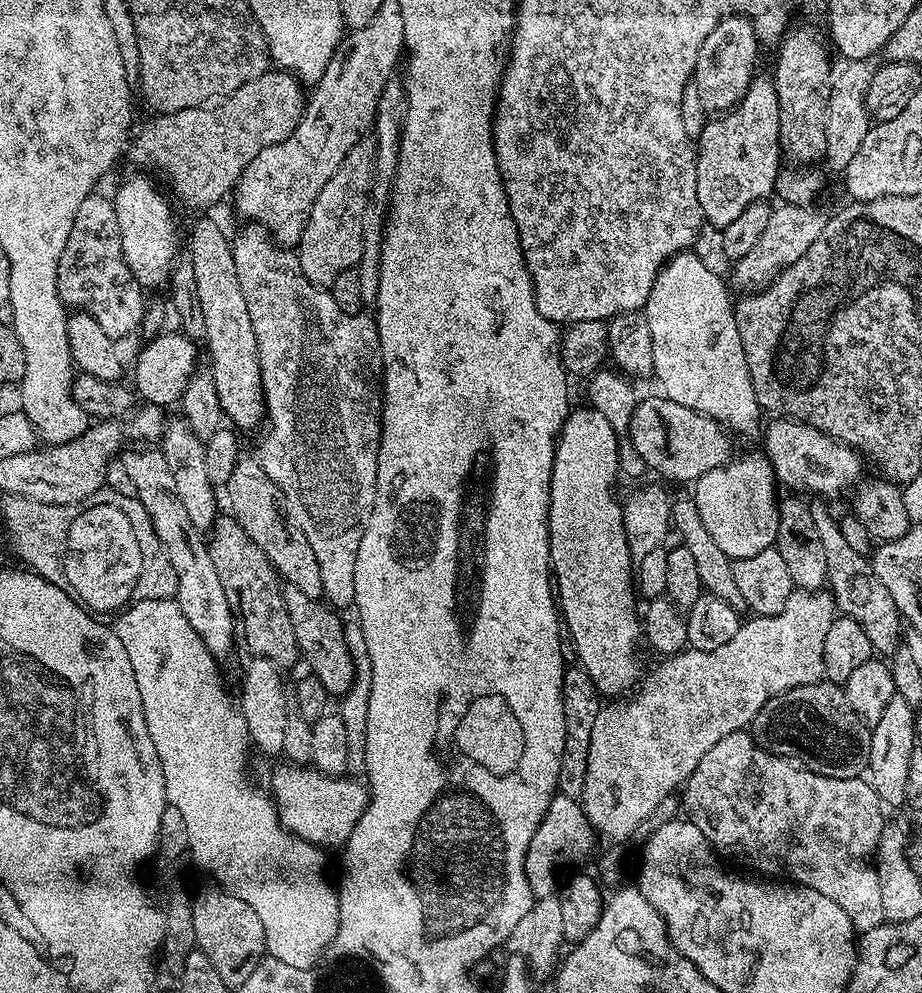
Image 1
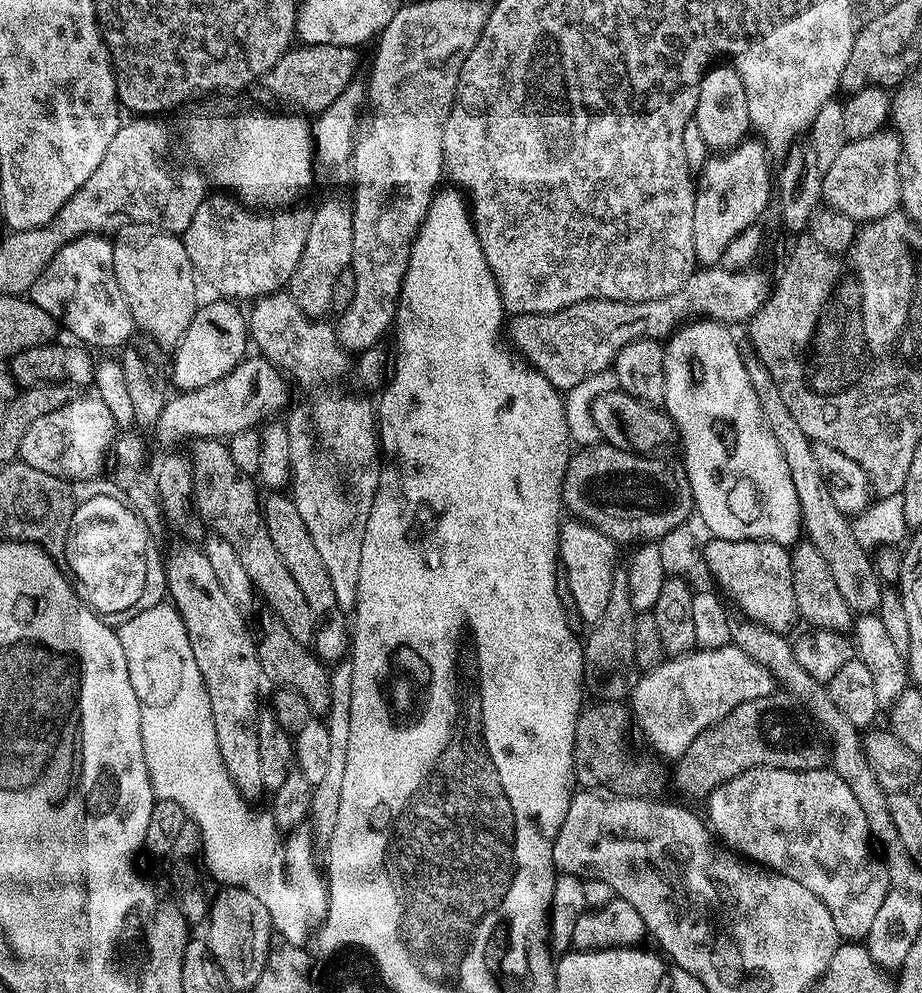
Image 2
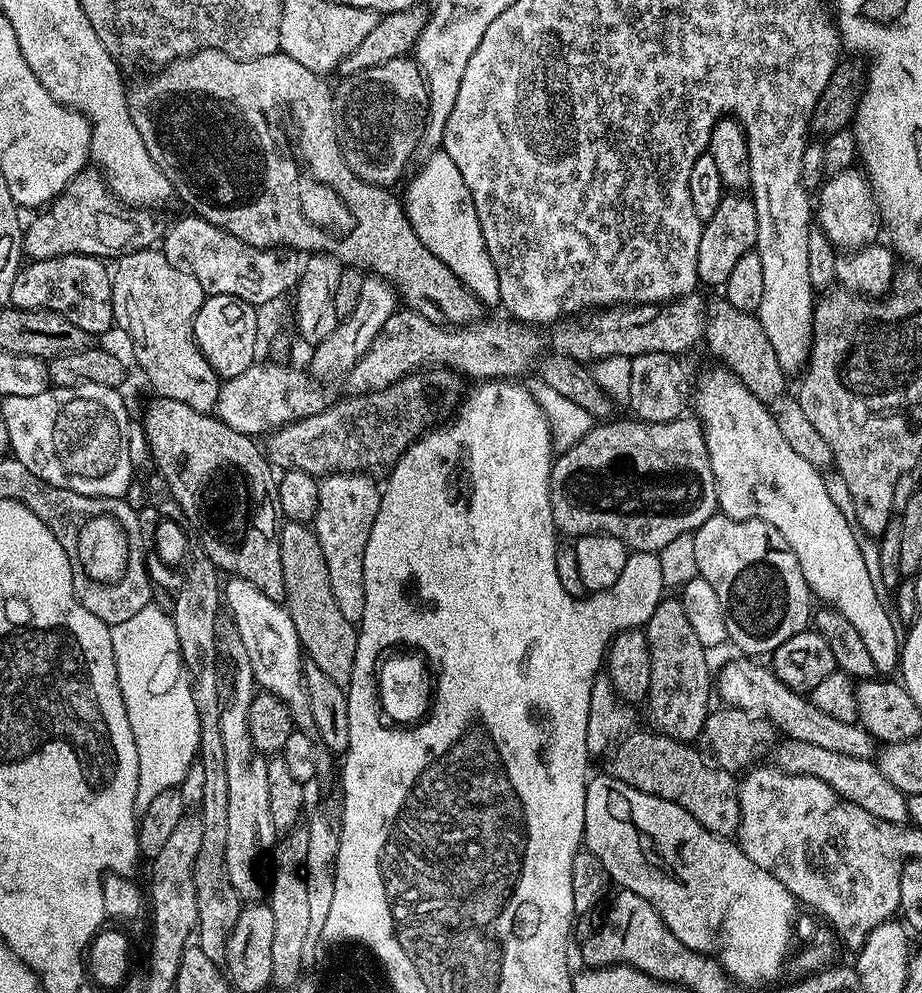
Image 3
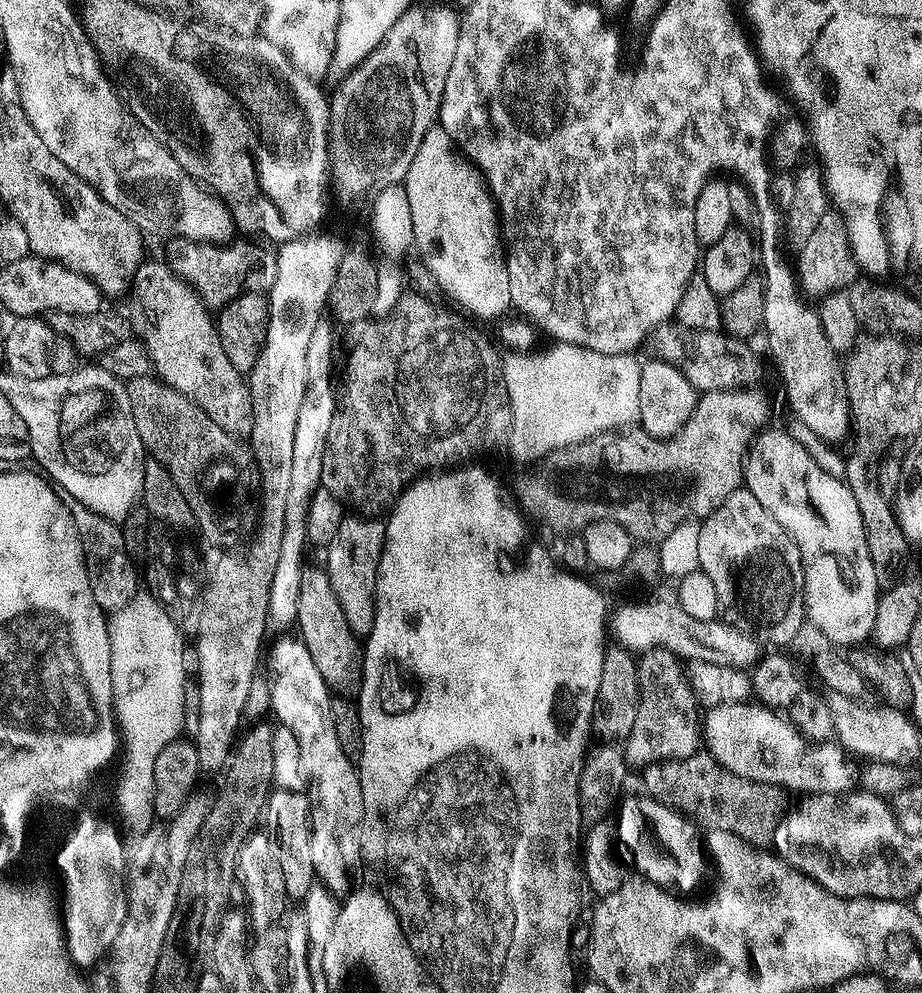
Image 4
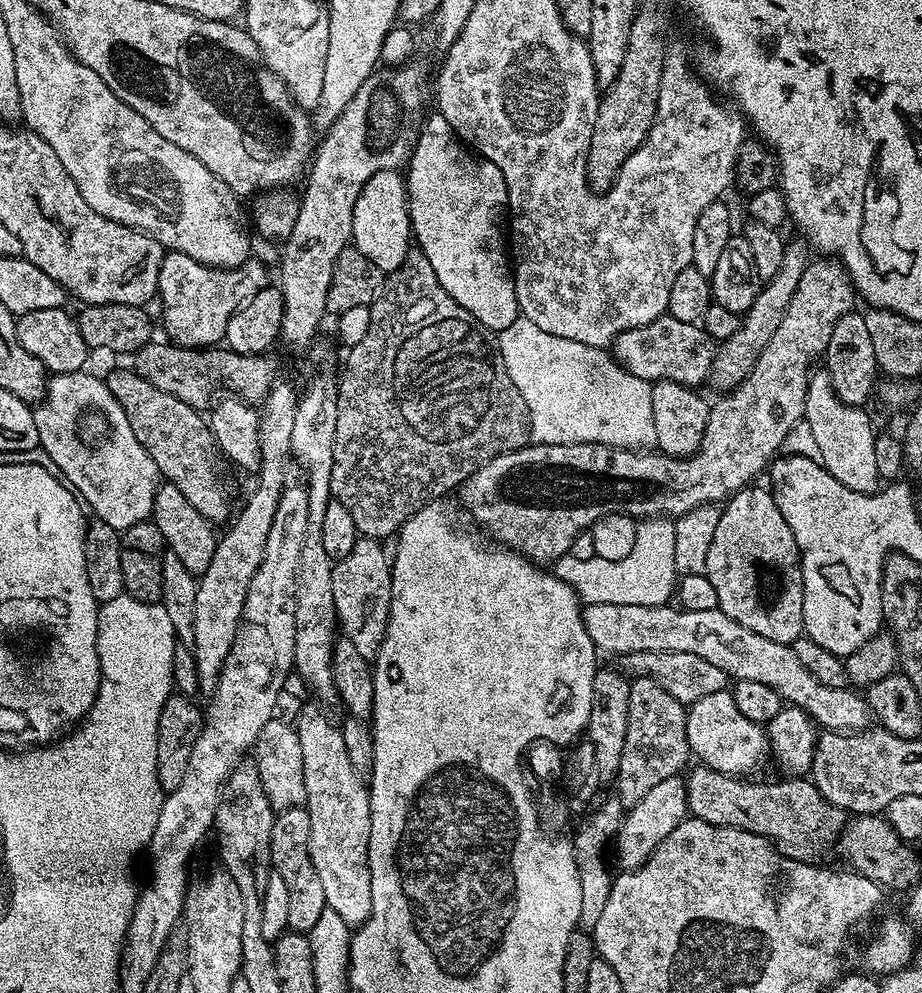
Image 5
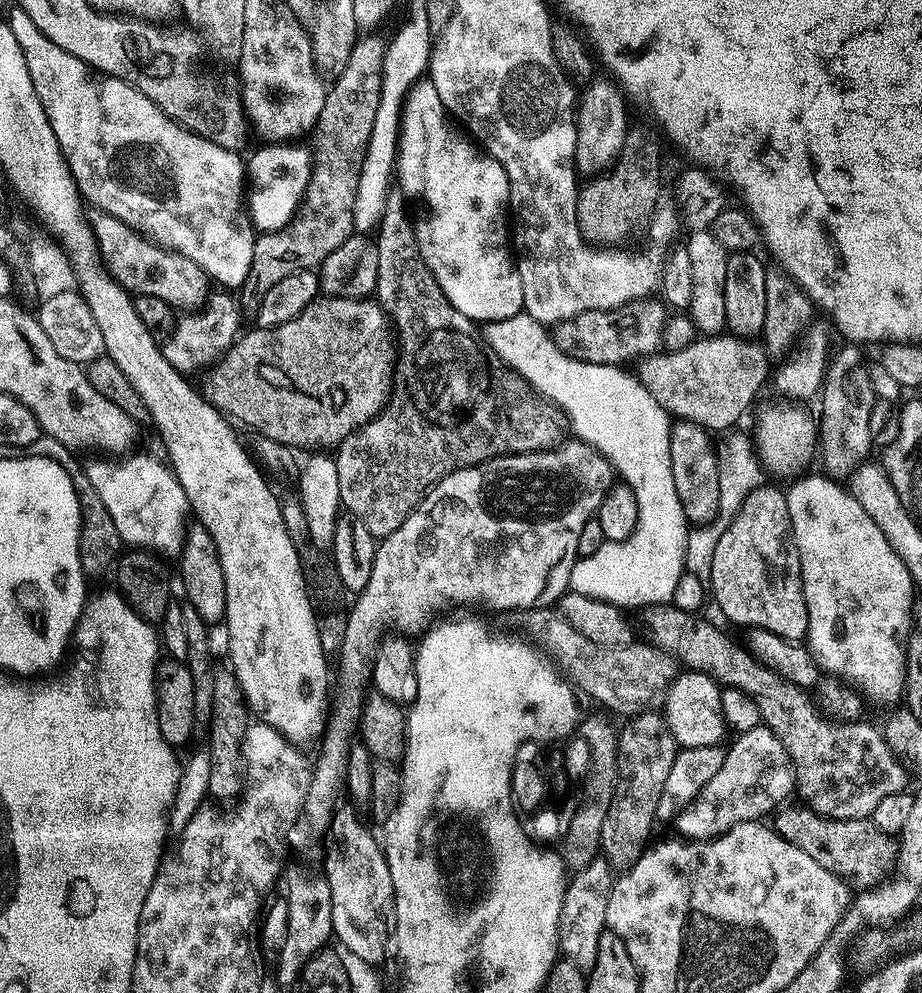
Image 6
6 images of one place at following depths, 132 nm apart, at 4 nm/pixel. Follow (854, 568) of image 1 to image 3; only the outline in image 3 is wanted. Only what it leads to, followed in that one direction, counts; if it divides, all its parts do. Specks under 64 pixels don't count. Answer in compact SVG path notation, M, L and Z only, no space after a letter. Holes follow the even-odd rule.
M726 298L719 299L707 301L703 343L708 343L709 350L720 359L717 361L729 368L748 387L750 394L758 397L763 404L775 405L785 395L786 374L782 366L778 366L778 354L774 354L774 346L770 346L770 338L766 338L766 330L762 330L759 315L738 310L738 306L730 306Z

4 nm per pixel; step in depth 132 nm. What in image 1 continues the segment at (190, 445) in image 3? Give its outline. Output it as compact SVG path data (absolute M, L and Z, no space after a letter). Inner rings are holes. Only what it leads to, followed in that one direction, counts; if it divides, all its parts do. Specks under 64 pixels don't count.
M285 583L283 585L286 610L290 614L290 622L294 626L294 638L300 648L302 660L308 663L307 671L326 686L329 697L343 698L351 688L355 678L355 666L351 660L353 649L348 646L348 636L344 633L344 624L340 621L341 613L330 610L327 603L312 600L298 586Z

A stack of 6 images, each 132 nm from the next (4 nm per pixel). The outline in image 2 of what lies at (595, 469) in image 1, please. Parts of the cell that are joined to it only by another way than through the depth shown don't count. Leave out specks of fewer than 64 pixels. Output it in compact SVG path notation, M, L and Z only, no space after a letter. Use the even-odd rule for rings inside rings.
M568 518L560 525L558 537L558 560L566 570L574 603L578 606L581 621L593 622L602 616L606 602L610 599L611 584L614 582L617 545L596 528L575 518Z

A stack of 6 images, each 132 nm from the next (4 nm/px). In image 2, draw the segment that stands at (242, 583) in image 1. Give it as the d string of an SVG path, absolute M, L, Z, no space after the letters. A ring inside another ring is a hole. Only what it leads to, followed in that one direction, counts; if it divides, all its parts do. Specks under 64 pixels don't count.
M265 614L260 620L261 636L256 640L256 649L263 675L273 680L273 685L298 690L302 698L312 707L313 713L327 713L331 704L331 682L329 669L311 647L294 642L290 630L274 615Z

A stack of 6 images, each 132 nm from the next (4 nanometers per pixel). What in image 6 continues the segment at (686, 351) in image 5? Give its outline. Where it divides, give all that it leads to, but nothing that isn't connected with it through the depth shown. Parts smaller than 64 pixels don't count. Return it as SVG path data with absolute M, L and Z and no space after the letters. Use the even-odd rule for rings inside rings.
M649 298L638 300L626 307L615 308L609 312L596 310L594 312L583 312L572 320L564 321L555 325L554 339L556 345L568 356L578 358L582 362L591 364L614 364L617 366L627 365L626 362L634 362L657 355L664 345L665 324L669 318L667 305L661 299Z

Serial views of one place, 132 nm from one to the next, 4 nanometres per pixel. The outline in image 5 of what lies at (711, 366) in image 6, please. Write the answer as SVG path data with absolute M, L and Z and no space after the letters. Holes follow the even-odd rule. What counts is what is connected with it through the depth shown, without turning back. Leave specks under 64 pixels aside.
M789 239L785 243L782 266L778 274L774 274L774 278L761 287L760 293L756 295L754 306L749 312L743 313L740 329L730 334L730 338L726 338L717 347L710 384L716 388L724 388L720 390L731 390L737 388L748 377L750 370L754 370L754 362L758 362L762 350L766 350L766 342L774 338L774 330L778 330L779 324L782 323L782 314L786 314L786 306L790 306L790 298L794 298L798 278L802 278L802 270L806 270L809 259L810 245L807 240Z

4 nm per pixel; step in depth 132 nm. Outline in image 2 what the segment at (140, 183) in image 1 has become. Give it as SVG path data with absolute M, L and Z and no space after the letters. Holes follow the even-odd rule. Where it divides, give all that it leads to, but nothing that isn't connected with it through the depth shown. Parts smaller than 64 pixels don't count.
M156 232L145 236L148 237L137 244L115 245L114 274L118 278L118 286L122 286L122 294L126 294L133 325L143 335L155 340L161 349L172 350L196 313L198 276L179 235Z

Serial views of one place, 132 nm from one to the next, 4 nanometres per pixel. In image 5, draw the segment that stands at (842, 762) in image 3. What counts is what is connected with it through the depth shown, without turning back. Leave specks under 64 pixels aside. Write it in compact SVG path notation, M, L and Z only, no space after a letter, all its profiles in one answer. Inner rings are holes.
M731 691L706 694L698 702L687 705L686 738L688 751L696 756L701 765L730 776L743 777L743 772L752 772L764 759L769 759L768 734L761 725L750 722L739 712Z

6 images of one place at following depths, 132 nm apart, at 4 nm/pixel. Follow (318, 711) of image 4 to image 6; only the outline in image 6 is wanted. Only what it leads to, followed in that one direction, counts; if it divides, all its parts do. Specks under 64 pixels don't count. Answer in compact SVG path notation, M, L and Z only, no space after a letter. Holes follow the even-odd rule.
M337 807L323 837L324 865L322 871L330 882L332 903L332 935L339 945L358 954L370 965L379 965L390 944L389 916L392 903L390 870L379 839L372 837L364 820L352 808Z

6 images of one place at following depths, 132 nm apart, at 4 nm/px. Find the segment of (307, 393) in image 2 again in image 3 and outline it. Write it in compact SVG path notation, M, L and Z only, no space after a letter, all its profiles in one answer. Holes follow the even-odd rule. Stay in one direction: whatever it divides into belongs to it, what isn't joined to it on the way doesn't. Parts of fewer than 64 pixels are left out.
M334 472L317 483L318 508L314 531L326 557L326 570L330 570L334 602L338 602L338 610L342 610L342 615L354 625L359 625L366 602L362 558L366 554L370 526L374 526L380 505L381 489L372 480L375 479L363 472Z

